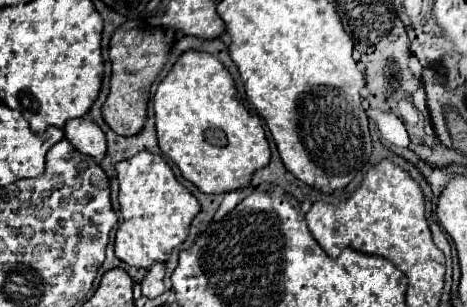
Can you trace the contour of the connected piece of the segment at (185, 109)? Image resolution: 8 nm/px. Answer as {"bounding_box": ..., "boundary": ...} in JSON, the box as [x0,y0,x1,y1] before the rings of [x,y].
{"bounding_box":[155,51,271,193],"boundary":[[[187,51],[179,57],[171,73],[161,81],[155,93],[155,123],[161,151],[179,167],[181,175],[191,181],[201,193],[229,193],[251,185],[257,169],[269,165],[271,149],[259,115],[251,115],[237,99],[237,89],[231,73],[209,53]]]}

